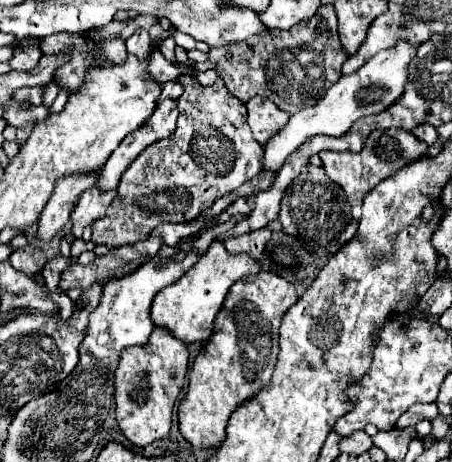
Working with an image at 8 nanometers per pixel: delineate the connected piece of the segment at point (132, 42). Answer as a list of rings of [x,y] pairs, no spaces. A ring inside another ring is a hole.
[[[137,31],[133,33],[127,41],[127,51],[129,55],[135,55],[139,61],[145,61],[149,57],[149,51],[151,51],[151,39],[149,39],[149,33],[147,31]]]

